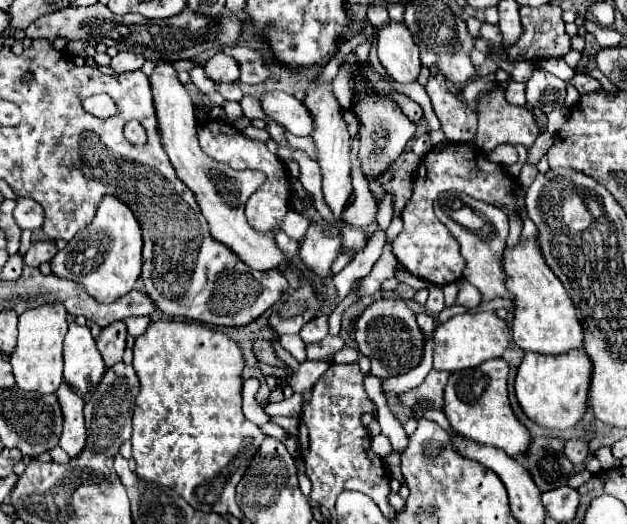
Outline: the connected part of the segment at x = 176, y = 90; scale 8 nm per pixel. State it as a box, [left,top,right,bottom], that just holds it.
[151,62,293,270]

